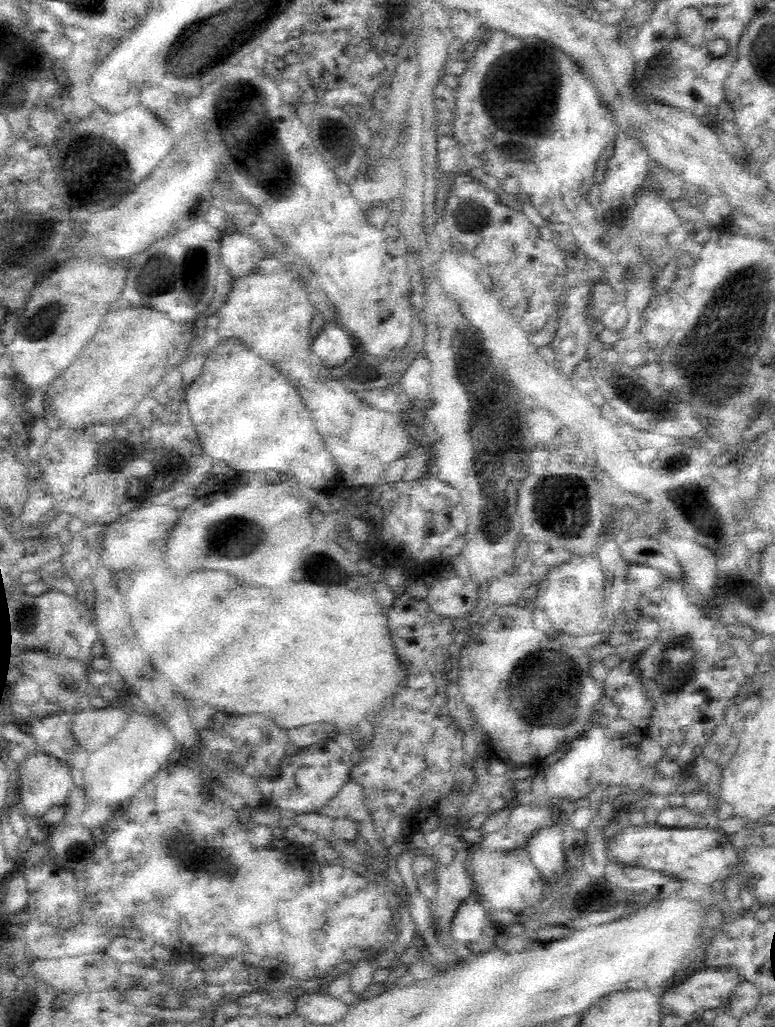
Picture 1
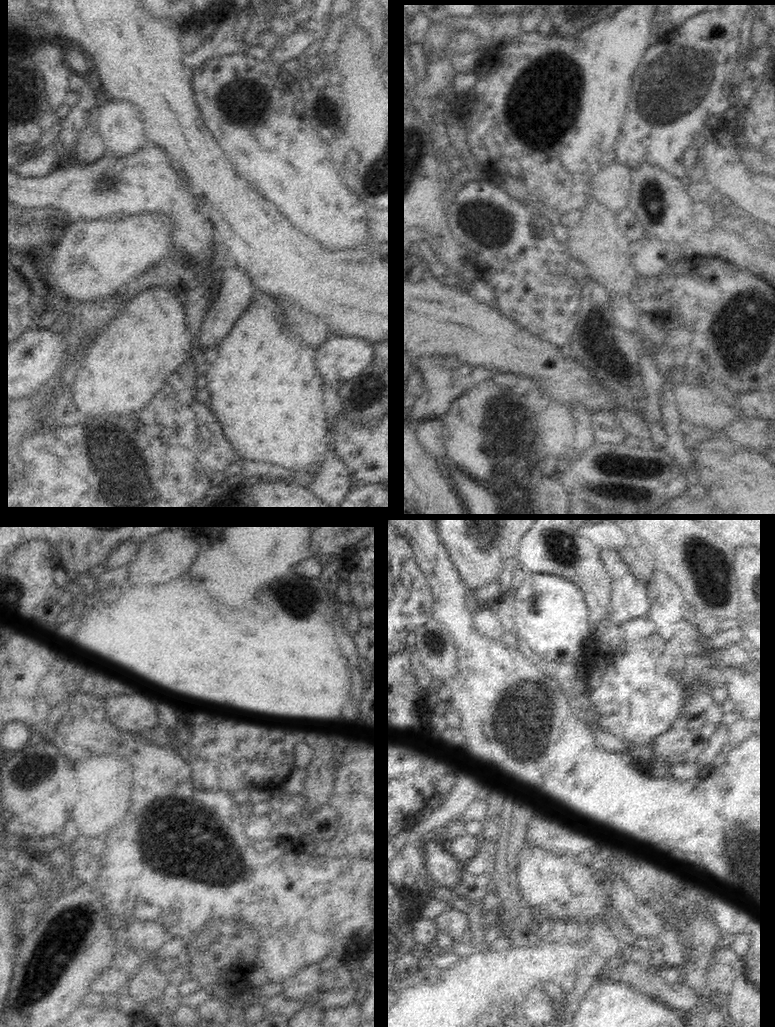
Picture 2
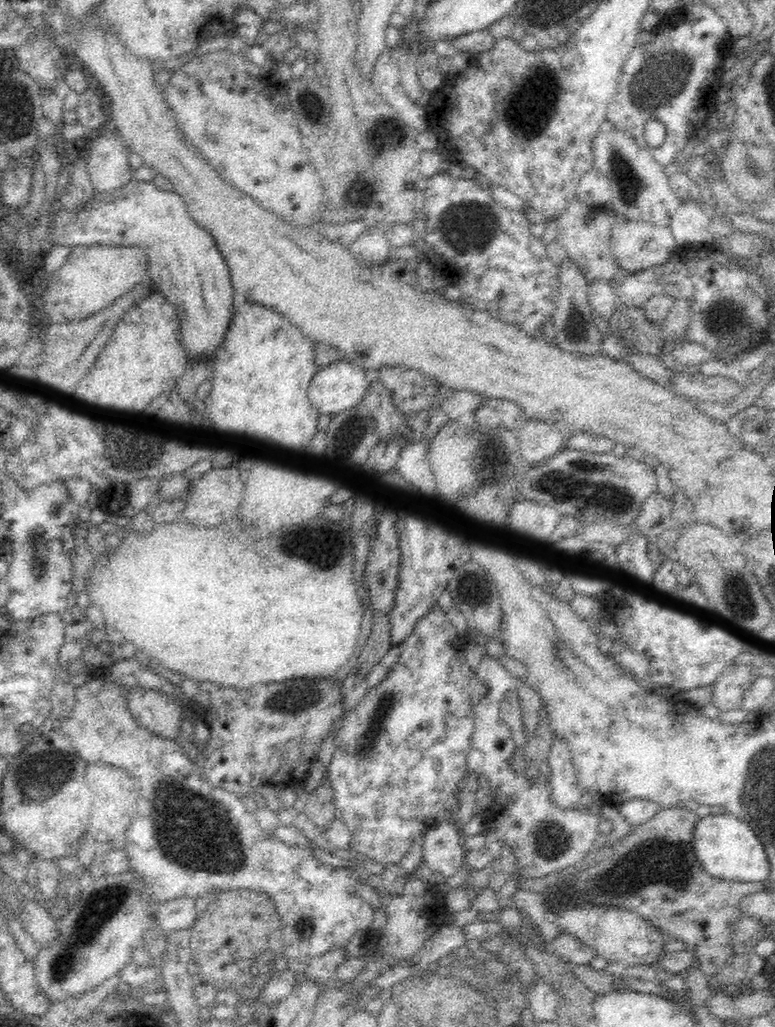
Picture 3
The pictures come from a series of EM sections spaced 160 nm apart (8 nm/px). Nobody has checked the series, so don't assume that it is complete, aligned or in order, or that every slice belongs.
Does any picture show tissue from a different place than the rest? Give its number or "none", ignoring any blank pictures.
none

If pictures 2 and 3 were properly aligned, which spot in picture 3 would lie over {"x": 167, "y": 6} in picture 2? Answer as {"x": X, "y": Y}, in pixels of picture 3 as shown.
{"x": 158, "y": 18}

